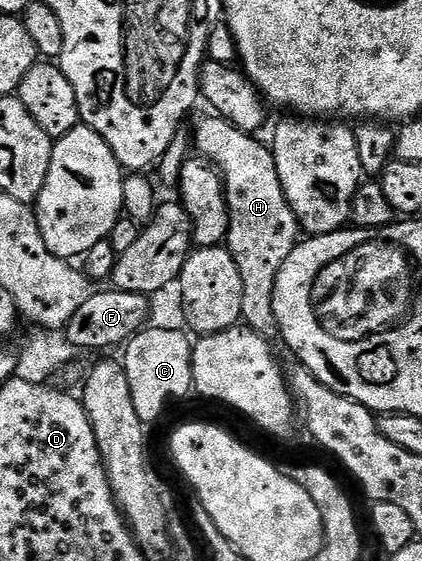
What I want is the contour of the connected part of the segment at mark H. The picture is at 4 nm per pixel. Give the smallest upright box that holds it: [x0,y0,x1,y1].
[191,114,299,338]

